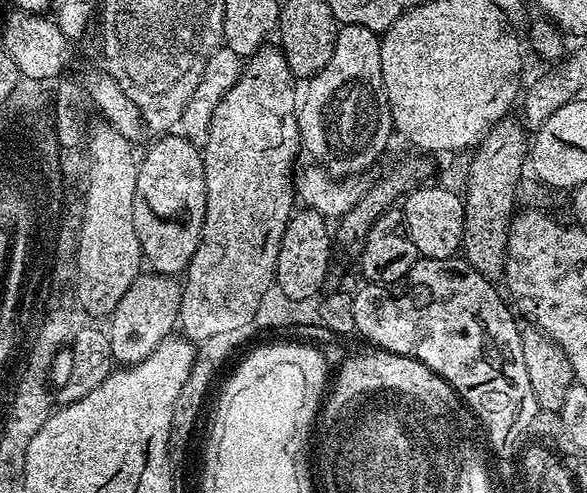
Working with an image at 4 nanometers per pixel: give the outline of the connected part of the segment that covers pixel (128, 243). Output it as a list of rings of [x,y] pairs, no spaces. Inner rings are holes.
[[[107,122],[100,124],[88,138],[91,158],[90,181],[85,196],[84,218],[76,251],[76,302],[90,315],[108,318],[118,306],[118,302],[122,302],[122,294],[130,290],[130,286],[142,272],[142,253],[133,222],[133,202],[139,165],[137,157],[134,158],[132,152],[133,143],[124,135],[118,134],[117,130]]]

